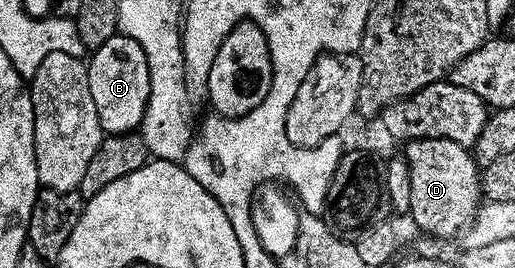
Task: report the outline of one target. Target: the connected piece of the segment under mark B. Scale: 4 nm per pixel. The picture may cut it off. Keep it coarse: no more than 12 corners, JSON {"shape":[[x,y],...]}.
{"shape":[[117,32],[87,59],[105,135],[139,131],[142,44]]}

